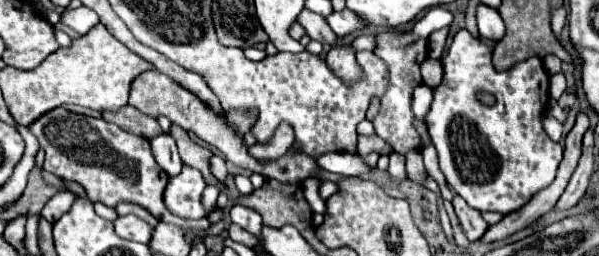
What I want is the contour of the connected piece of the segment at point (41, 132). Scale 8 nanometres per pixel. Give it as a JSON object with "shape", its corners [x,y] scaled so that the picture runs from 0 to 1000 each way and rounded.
{"shape":[[[104,418],[70,449],[70,465],[50,488],[50,512],[63,535],[67,574],[77,590],[73,668],[107,699],[124,707],[140,730],[150,785],[170,785],[190,809],[200,785],[220,785],[244,809],[264,863],[287,871],[304,895],[347,895],[351,855],[304,855],[284,832],[274,801],[274,738],[280,723],[280,684],[264,652],[257,605],[250,590],[250,559],[240,535],[210,520],[197,504],[190,480],[174,465],[147,457],[117,441]]]}

